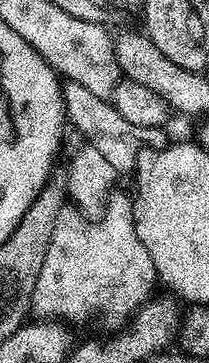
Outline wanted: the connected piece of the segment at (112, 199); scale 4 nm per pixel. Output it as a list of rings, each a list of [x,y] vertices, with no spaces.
[[[110,194],[101,213],[101,219],[94,223],[84,219],[81,216],[84,214],[73,205],[66,205],[59,213],[59,221],[55,221],[55,233],[51,233],[47,257],[43,257],[43,269],[39,269],[33,289],[31,311],[34,316],[48,317],[53,321],[66,319],[69,323],[89,323],[97,319],[98,325],[106,327],[107,332],[117,333],[142,305],[149,302],[154,294],[153,286],[158,286],[159,280],[151,253],[143,249],[143,241],[139,241],[139,233],[135,233],[132,198],[128,194]]]

